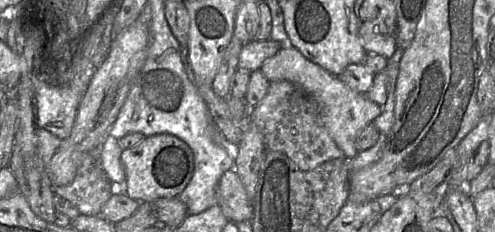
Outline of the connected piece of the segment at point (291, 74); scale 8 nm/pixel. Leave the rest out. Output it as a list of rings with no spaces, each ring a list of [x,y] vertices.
[[[294,47],[280,49],[276,55],[263,62],[260,71],[269,82],[286,80],[298,85],[316,104],[323,126],[344,157],[352,159],[358,154],[355,139],[360,131],[381,114],[382,108],[379,104],[368,99],[363,93],[352,90],[337,76],[306,59]]]

